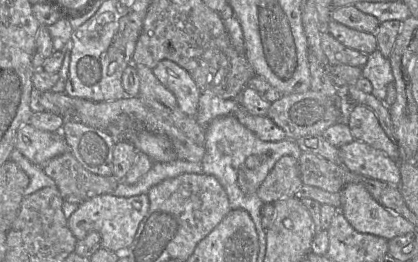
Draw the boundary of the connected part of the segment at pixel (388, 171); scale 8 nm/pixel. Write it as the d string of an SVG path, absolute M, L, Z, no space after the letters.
M354 139L339 147L340 162L350 171L394 186L401 181L399 161L383 151Z

